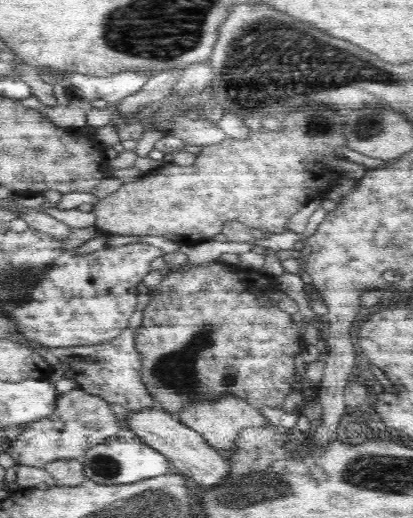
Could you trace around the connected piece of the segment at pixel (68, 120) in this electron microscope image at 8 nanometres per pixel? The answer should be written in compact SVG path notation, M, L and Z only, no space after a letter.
M67 94L69 104L57 105L54 107L40 108L39 111L53 122L53 124L64 128L67 131L81 131L87 125L87 109L89 106L86 102Z

